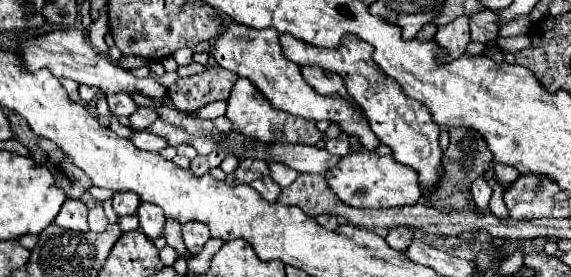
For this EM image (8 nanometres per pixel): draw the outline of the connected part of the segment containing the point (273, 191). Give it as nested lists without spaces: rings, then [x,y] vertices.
[[[269,175],[253,181],[251,187],[253,187],[259,195],[263,195],[267,201],[275,201],[275,197],[279,197],[279,193],[281,193],[281,187],[279,187]]]

